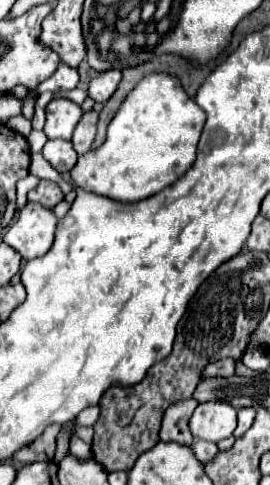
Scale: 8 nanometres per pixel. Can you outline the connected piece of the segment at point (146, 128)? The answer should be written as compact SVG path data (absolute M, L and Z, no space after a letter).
M169 72L147 74L145 78L139 80L139 84L135 84L131 94L123 100L119 112L111 120L105 144L95 152L79 156L75 168L71 170L73 182L77 188L83 188L85 192L107 196L119 202L139 202L143 198L149 198L161 192L165 186L179 180L181 174L191 168L191 164L197 158L197 142L203 124L205 112L185 94L181 82L173 74Z

